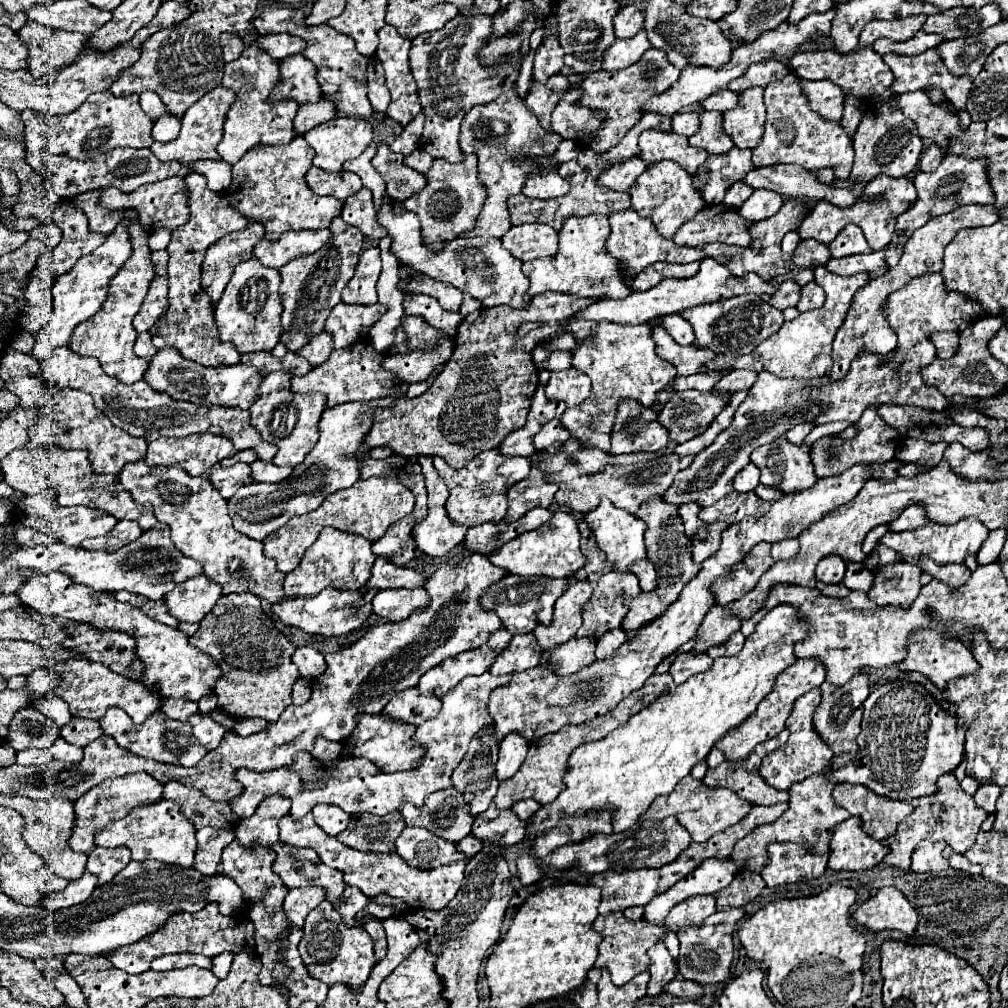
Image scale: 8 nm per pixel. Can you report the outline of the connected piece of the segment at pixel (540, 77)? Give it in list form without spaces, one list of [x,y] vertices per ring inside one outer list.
[[[549,35],[543,39],[541,47],[535,53],[535,67],[533,67],[533,77],[539,83],[545,83],[551,75],[559,73],[563,67],[563,49],[557,41],[557,35]]]

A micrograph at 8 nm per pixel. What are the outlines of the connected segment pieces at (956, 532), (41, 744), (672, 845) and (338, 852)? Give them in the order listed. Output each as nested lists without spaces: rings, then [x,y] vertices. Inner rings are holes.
[[[963,519],[957,525],[929,523],[929,525],[925,525],[921,529],[915,529],[915,531],[903,531],[903,533],[889,531],[881,541],[889,549],[903,555],[909,563],[915,563],[915,559],[919,555],[929,555],[937,563],[963,563],[969,555],[977,555],[979,547],[987,539],[987,533],[989,533],[989,529],[979,519]]]
[[[25,707],[17,711],[13,721],[9,723],[7,743],[15,751],[23,751],[29,747],[47,749],[49,745],[53,745],[57,737],[59,737],[59,729],[49,717],[39,713],[39,709],[35,707]]]
[[[665,817],[661,821],[641,821],[635,823],[631,829],[611,835],[593,835],[579,843],[561,845],[551,853],[549,867],[551,869],[569,869],[577,867],[583,873],[595,875],[603,873],[607,869],[641,869],[641,867],[663,867],[689,847],[691,839],[683,825],[679,825],[677,819]]]
[[[311,813],[305,815],[299,821],[293,821],[291,817],[283,817],[279,821],[279,839],[281,839],[281,843],[291,845],[291,847],[311,847],[311,849],[315,849],[319,859],[325,865],[329,865],[333,869],[339,869],[343,873],[345,883],[353,885],[353,887],[359,887],[359,891],[363,895],[367,895],[369,899],[373,899],[379,893],[389,893],[391,897],[403,899],[409,907],[441,911],[457,895],[457,891],[461,887],[461,881],[463,881],[465,861],[451,863],[447,867],[437,867],[437,869],[431,869],[431,871],[423,871],[423,869],[407,867],[405,861],[397,853],[379,855],[379,853],[363,853],[359,849],[355,851],[355,849],[339,843],[335,837],[327,835],[313,821]]]

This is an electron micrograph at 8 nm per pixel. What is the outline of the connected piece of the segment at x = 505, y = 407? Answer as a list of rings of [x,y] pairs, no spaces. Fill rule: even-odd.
[[[547,291],[533,297],[527,309],[499,305],[467,315],[453,337],[453,355],[443,365],[439,377],[435,377],[435,385],[421,397],[395,401],[393,409],[377,409],[363,453],[381,445],[399,457],[439,455],[453,469],[461,469],[481,451],[497,447],[505,435],[523,427],[529,413],[529,399],[539,385],[537,367],[531,359],[533,347],[591,303],[591,299]],[[527,321],[541,325],[517,337],[519,325]]]

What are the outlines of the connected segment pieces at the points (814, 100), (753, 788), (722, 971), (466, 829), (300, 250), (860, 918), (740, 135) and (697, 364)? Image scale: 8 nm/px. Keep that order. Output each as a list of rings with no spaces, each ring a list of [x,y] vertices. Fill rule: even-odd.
[[[801,77],[799,85],[803,95],[807,97],[809,107],[823,117],[825,121],[839,121],[843,115],[843,99],[845,93],[843,89],[839,89],[839,85],[835,85],[833,81],[803,81]]]
[[[783,729],[777,737],[773,737],[771,741],[765,741],[763,745],[757,745],[753,749],[753,753],[749,757],[745,757],[743,761],[723,761],[721,765],[713,767],[713,769],[707,769],[705,777],[703,777],[703,785],[709,785],[709,787],[727,787],[731,791],[735,791],[741,799],[753,803],[753,805],[775,805],[775,803],[781,803],[781,801],[789,801],[789,793],[787,791],[777,791],[777,789],[771,789],[771,785],[767,785],[763,779],[761,779],[761,773],[759,773],[759,765],[763,761],[765,755],[769,755],[771,751],[783,747],[783,743],[787,743],[787,737],[789,737],[789,731]]]
[[[739,909],[739,919],[735,923],[723,923],[721,929],[707,927],[707,925],[691,925],[691,929],[683,929],[683,933],[677,933],[679,937],[679,957],[677,957],[677,969],[683,979],[691,979],[695,983],[721,983],[729,979],[729,967],[733,961],[733,931],[737,929],[737,923],[743,919],[743,909]]]
[[[453,787],[443,789],[427,797],[423,807],[403,805],[401,815],[407,827],[423,827],[437,837],[443,837],[451,843],[459,843],[467,835],[471,835],[473,817],[467,813],[467,803],[463,795]]]
[[[301,229],[301,231],[291,231],[283,233],[279,241],[259,241],[255,245],[253,255],[263,261],[263,265],[279,269],[281,265],[289,263],[295,257],[315,253],[319,247],[323,247],[331,239],[331,233],[327,229]]]
[[[881,887],[881,889],[877,891],[877,895],[869,897],[865,903],[861,903],[861,905],[855,909],[853,919],[855,919],[859,925],[863,925],[863,927],[867,927],[867,929],[871,929],[871,931],[899,929],[899,931],[903,931],[903,933],[907,933],[907,935],[913,935],[913,931],[915,931],[915,927],[917,927],[917,923],[919,923],[917,911],[911,907],[911,903],[907,901],[907,897],[905,897],[897,887]]]
[[[751,87],[741,93],[739,105],[731,111],[723,113],[725,133],[735,141],[737,147],[753,149],[761,135],[765,123],[765,105],[763,105],[763,89]]]
[[[653,323],[653,337],[655,337],[655,351],[659,357],[671,361],[677,369],[677,375],[693,375],[693,373],[701,373],[707,365],[707,361],[715,359],[715,351],[711,349],[703,349],[703,347],[695,347],[695,345],[679,345],[671,339],[671,335],[659,325]]]

